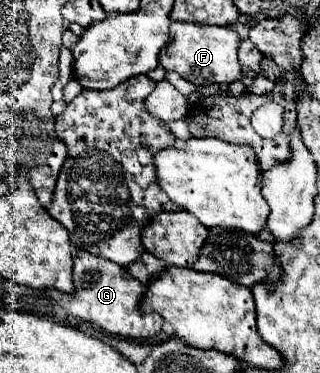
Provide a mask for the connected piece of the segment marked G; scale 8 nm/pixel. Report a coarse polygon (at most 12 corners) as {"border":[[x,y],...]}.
{"border":[[74,251],[70,315],[132,339],[164,319],[140,313],[144,283],[120,265]]}

